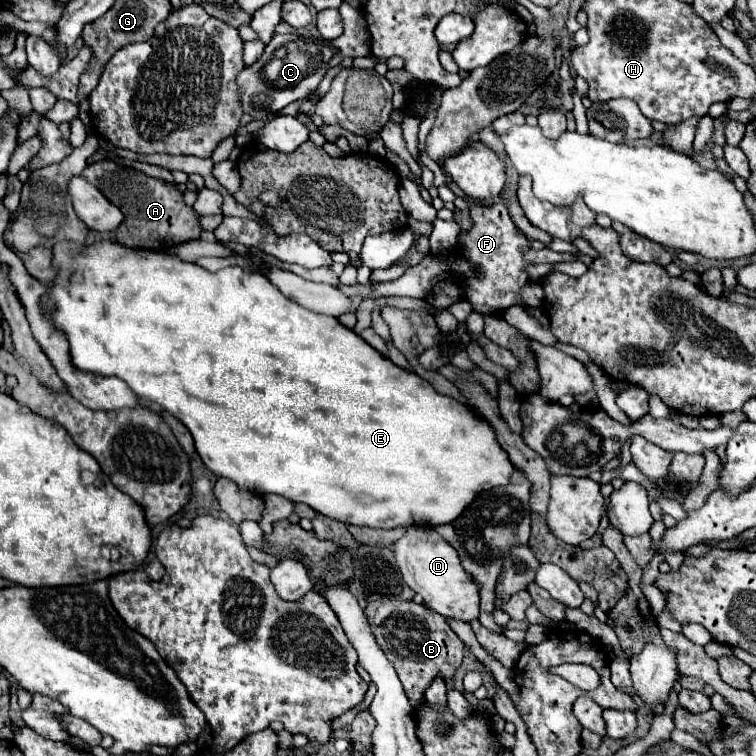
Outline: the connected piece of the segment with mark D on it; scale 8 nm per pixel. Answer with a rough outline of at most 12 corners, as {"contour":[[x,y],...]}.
{"contour":[[429,526],[393,546],[403,582],[447,620],[479,618],[479,586]]}

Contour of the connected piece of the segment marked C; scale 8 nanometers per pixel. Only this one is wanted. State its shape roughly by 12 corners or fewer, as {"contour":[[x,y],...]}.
{"contour":[[343,2],[343,34],[273,36],[237,76],[243,112],[273,112],[317,90],[343,58],[371,54],[363,12]]}

